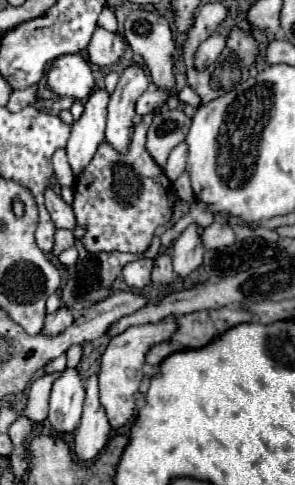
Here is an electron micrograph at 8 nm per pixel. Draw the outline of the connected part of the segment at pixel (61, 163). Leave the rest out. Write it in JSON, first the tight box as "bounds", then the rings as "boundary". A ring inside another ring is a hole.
{"bounds":[53,148,73,186],"boundary":[[[59,148],[53,154],[53,168],[55,168],[55,176],[61,186],[73,186],[73,172],[67,160],[67,152],[63,148]]]}

